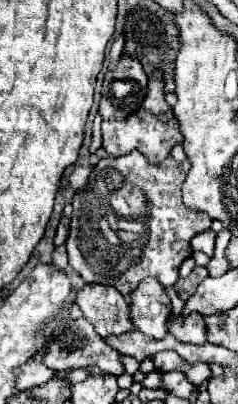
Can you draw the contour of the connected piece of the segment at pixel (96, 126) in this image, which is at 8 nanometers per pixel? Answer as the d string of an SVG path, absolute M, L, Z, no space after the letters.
M97 114L92 123L92 144L90 144L90 154L94 154L98 148L102 145L102 133L101 133L101 123L102 117Z

